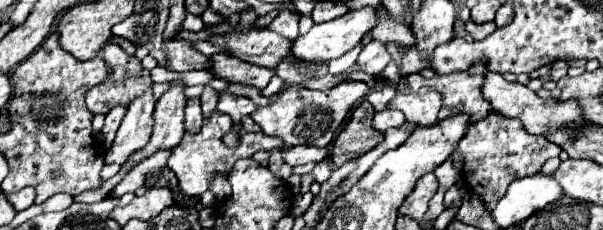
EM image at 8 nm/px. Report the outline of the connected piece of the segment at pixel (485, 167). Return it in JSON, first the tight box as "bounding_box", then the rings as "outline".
{"bounding_box":[458,111,560,211],"outline":[[[492,111],[488,117],[484,117],[484,121],[468,127],[468,133],[458,143],[458,151],[464,159],[462,177],[466,179],[468,187],[484,201],[486,209],[492,211],[496,207],[496,201],[506,193],[508,185],[514,179],[538,173],[550,157],[558,157],[560,147],[544,137],[526,133],[520,121]]]}

